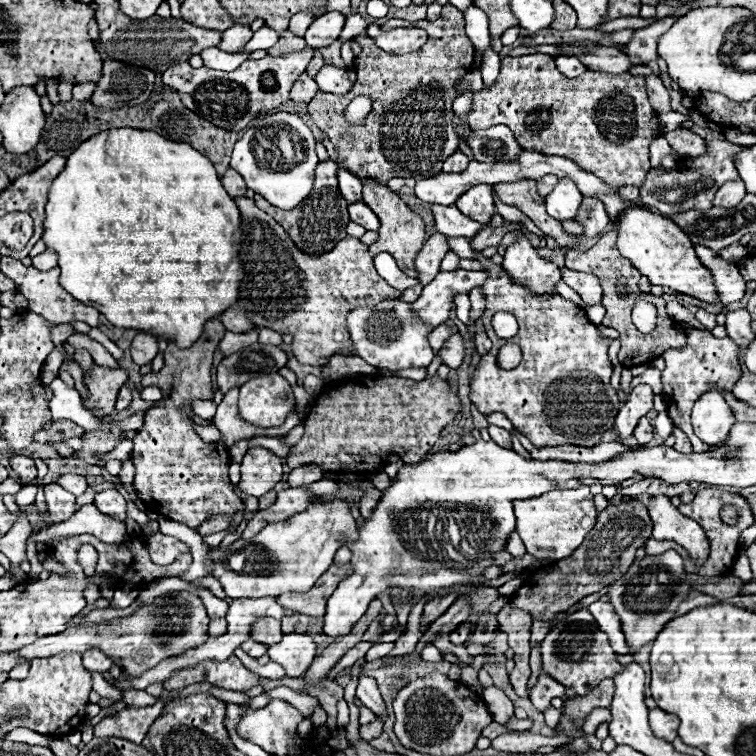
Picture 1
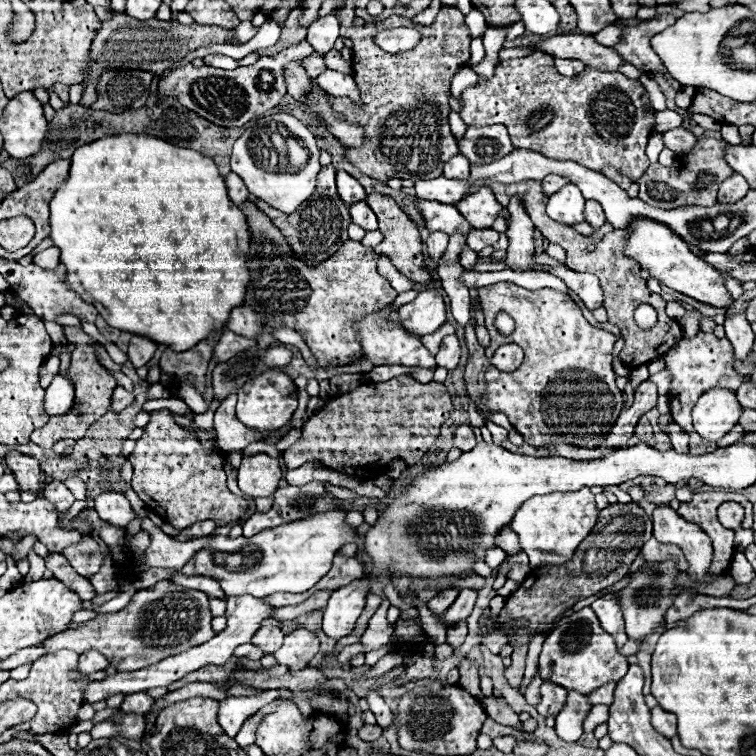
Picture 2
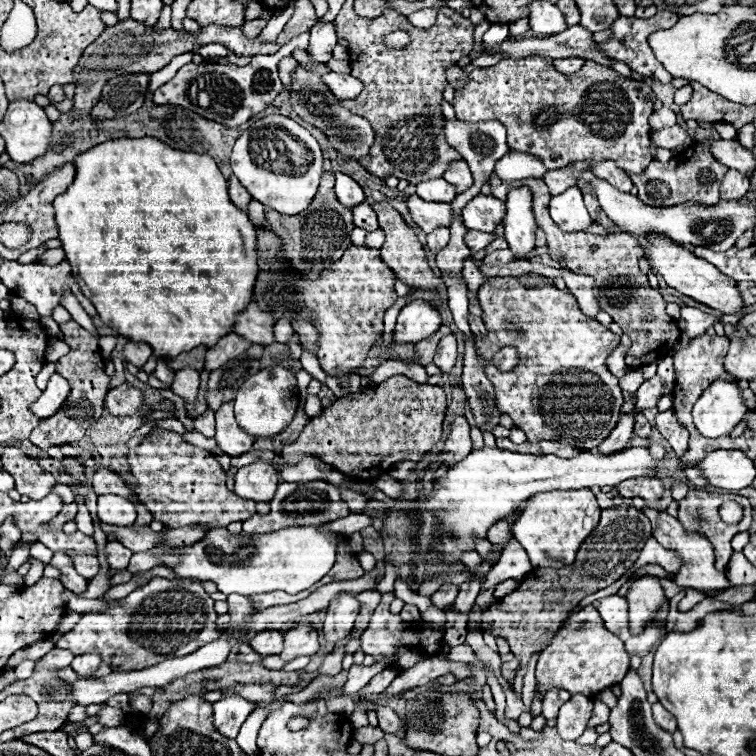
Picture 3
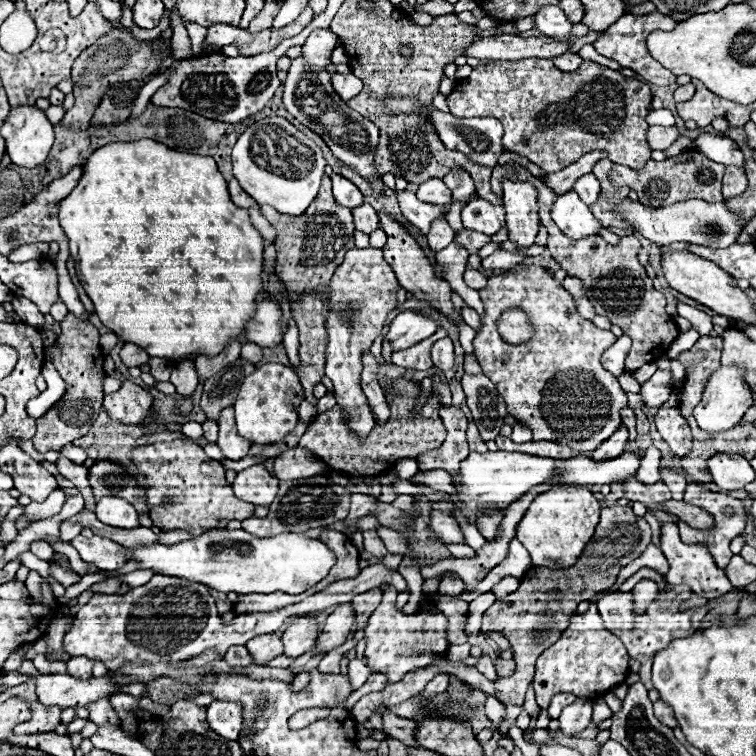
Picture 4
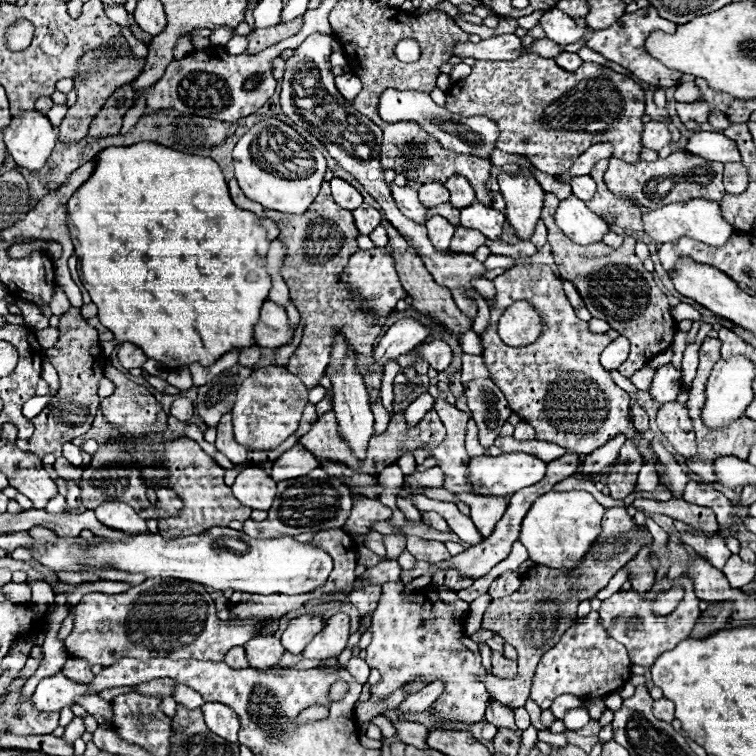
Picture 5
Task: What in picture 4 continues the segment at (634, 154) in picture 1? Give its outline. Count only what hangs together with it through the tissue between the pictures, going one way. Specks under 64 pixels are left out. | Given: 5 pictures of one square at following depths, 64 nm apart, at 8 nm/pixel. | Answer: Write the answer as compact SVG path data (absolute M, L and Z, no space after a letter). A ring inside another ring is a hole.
M526 58L512 60L508 64L486 64L474 66L472 74L456 82L454 92L448 96L450 112L458 118L498 118L504 126L504 148L526 156L530 162L538 164L544 172L556 172L566 168L570 162L582 158L590 150L602 150L614 164L630 166L634 170L642 168L650 160L650 146L646 142L646 116L652 106L652 90L648 84L634 78L626 78L616 70L610 70L596 62L582 62L582 66L572 72L560 72L550 58Z

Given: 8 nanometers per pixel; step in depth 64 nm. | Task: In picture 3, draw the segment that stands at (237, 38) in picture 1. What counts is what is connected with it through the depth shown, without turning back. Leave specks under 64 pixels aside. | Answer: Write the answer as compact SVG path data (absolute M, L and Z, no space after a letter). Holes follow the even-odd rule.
M250 20L242 24L242 32L246 38L256 38L264 26L266 26L266 20Z

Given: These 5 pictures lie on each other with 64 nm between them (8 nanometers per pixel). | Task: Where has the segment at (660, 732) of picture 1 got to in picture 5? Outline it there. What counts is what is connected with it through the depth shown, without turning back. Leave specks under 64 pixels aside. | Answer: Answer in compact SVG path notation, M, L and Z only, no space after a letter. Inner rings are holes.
M660 698L654 702L654 716L664 722L674 722L674 704L666 698Z

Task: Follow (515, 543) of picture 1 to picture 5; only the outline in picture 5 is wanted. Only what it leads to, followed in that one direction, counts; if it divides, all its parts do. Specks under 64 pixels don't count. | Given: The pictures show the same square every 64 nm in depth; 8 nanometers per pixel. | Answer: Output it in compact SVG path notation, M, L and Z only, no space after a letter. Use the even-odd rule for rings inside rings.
M460 494L456 500L462 500L470 506L470 518L474 520L478 532L486 538L492 534L496 522L502 518L508 500L506 498L484 498L484 496L474 496L474 494Z

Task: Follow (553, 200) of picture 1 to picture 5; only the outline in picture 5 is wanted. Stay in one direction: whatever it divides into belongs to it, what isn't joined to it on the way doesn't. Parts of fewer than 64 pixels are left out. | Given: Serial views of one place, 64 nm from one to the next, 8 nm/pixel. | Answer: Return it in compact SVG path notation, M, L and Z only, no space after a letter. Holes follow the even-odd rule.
M576 196L560 200L554 220L556 226L576 244L600 242L608 232L608 224L588 210L586 204Z

